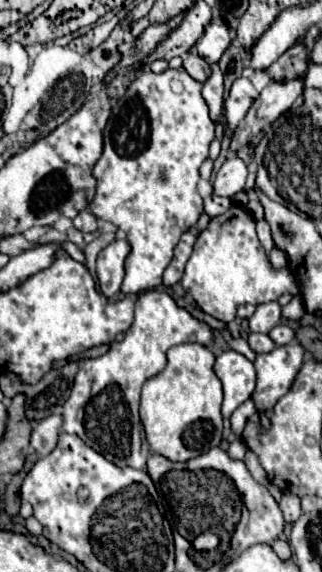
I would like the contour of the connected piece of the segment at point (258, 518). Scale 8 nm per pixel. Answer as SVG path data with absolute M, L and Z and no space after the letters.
M213 447L213 449L209 449L205 455L199 455L199 457L191 459L191 461L187 461L187 469L189 469L189 471L195 471L195 469L217 469L217 471L227 473L227 475L235 481L235 485L237 485L237 489L239 489L239 493L241 493L241 499L243 499L243 503L245 503L245 507L249 509L249 523L247 523L247 529L243 531L243 541L245 541L245 545L273 543L275 539L279 539L279 535L283 533L283 527L285 527L283 513L281 513L277 501L275 501L275 499L271 497L271 493L267 491L267 487L263 487L263 485L259 485L257 481L253 481L251 473L249 473L249 469L245 467L243 461L235 461L235 459L231 459L231 457L227 455L227 451L223 451L221 447Z

